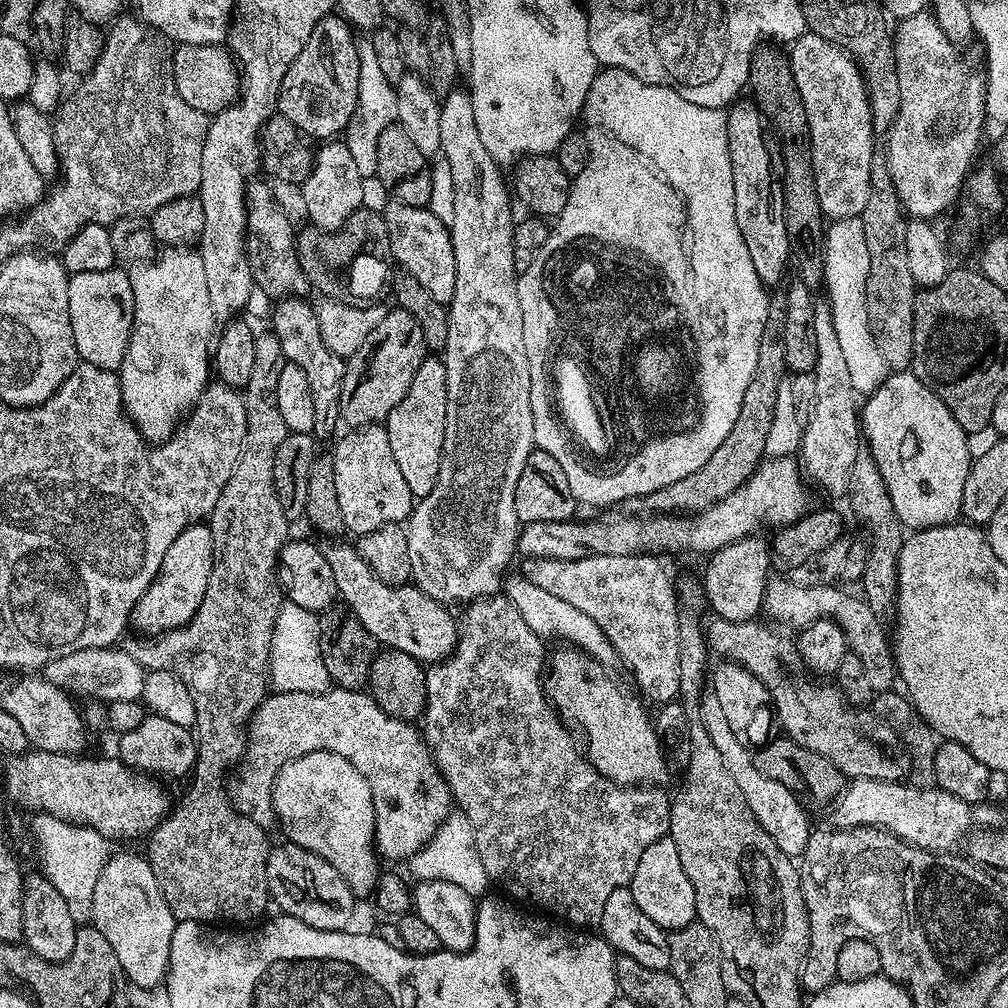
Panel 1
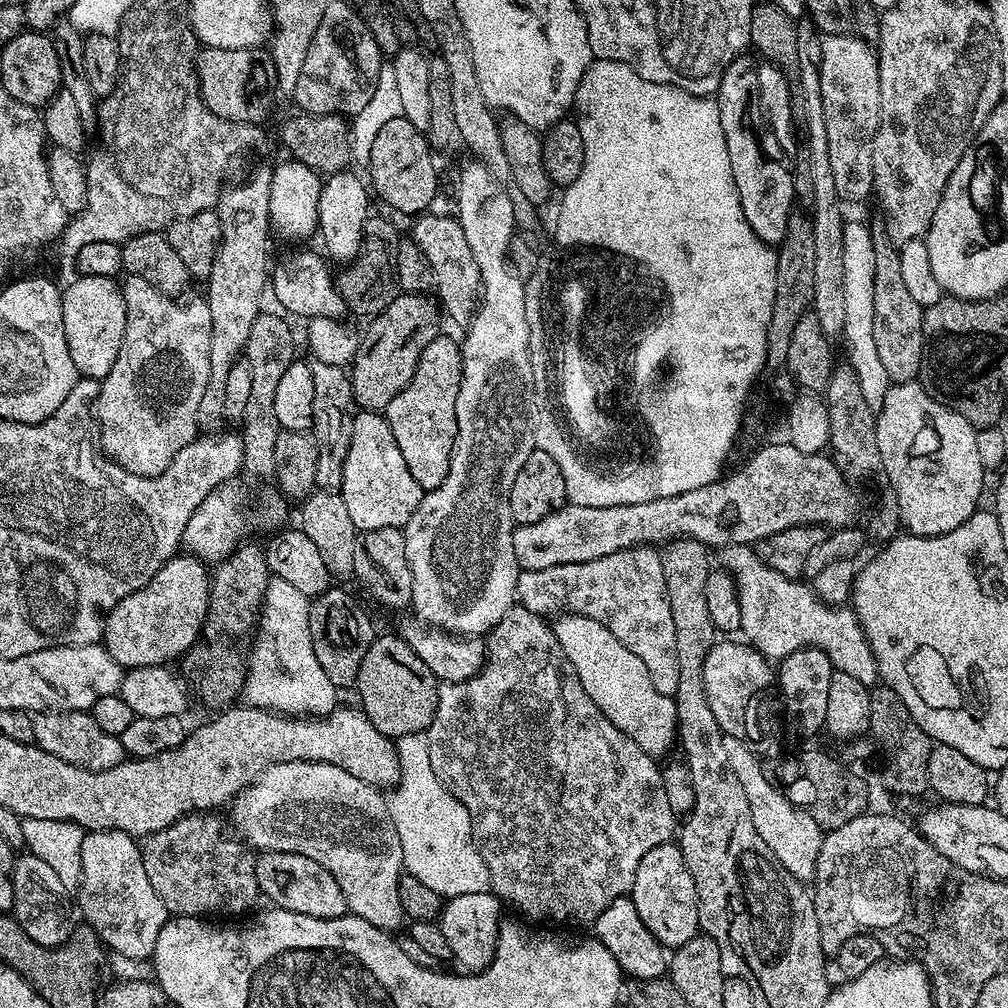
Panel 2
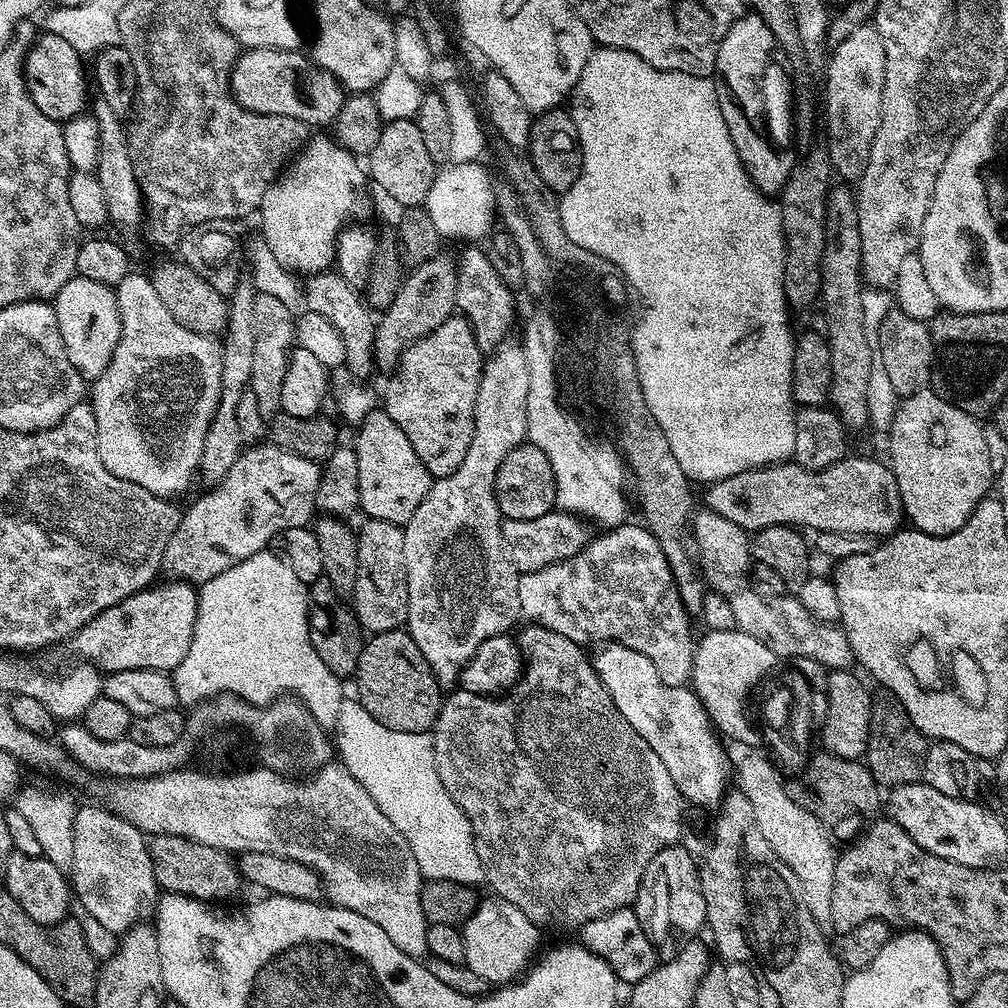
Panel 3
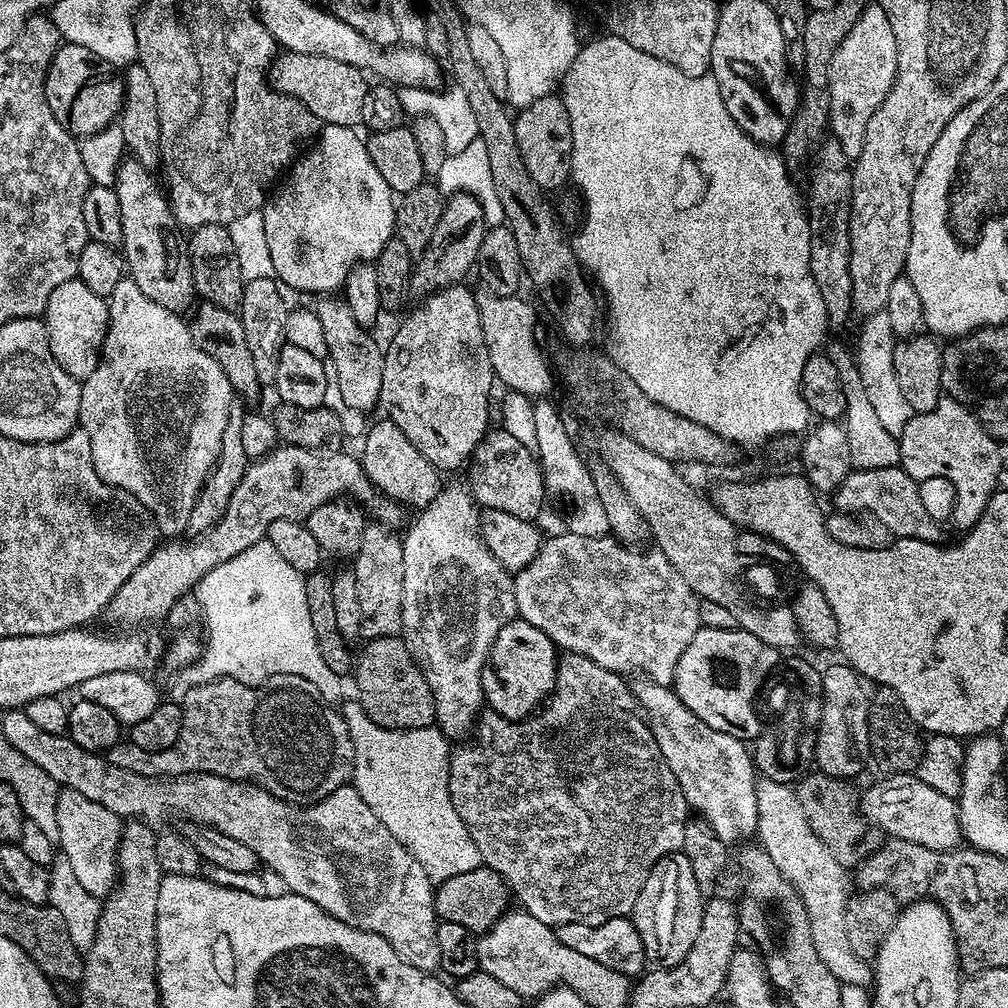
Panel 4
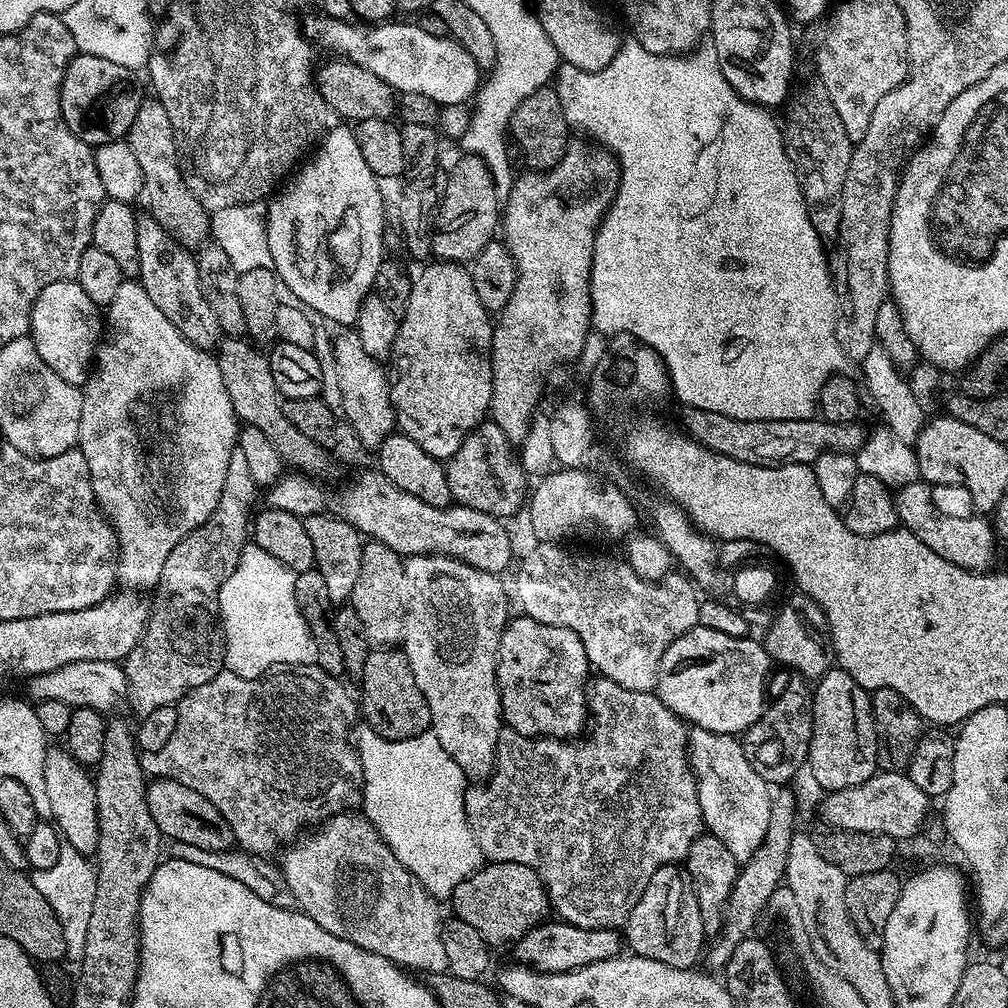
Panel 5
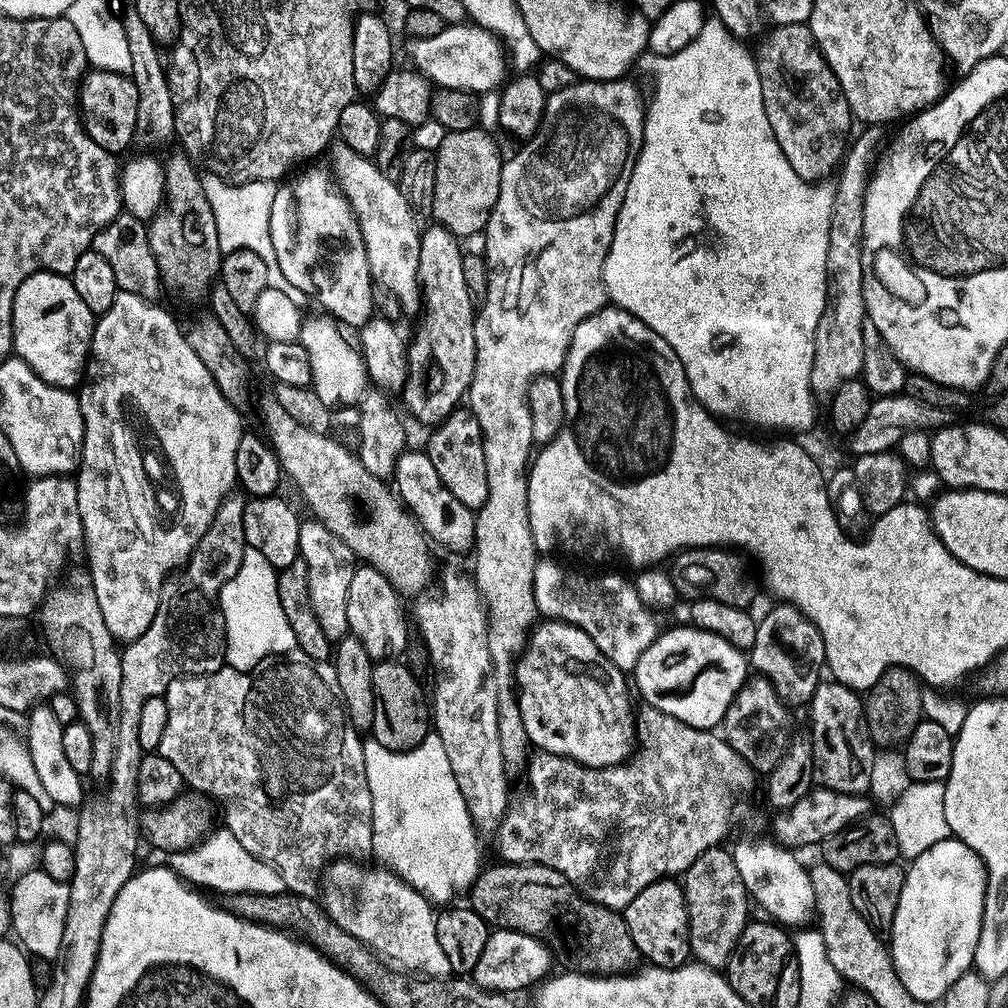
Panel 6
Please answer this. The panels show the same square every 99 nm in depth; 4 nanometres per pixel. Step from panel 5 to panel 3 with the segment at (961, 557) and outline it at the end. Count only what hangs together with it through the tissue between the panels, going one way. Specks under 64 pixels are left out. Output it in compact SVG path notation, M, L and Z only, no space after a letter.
M846 456L838 463L826 466L817 472L806 470L795 462L769 464L766 468L751 468L742 474L734 474L730 478L709 483L707 511L720 514L734 526L742 526L751 534L766 526L787 524L799 526L813 533L830 532L858 534L859 536L875 536L884 538L897 531L904 522L901 496L897 493L897 480L891 467L874 458L851 458Z

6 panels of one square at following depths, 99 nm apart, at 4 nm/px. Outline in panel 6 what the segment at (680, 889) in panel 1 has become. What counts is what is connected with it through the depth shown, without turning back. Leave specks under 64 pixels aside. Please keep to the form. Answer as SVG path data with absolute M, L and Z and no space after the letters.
M675 879L656 880L630 906L622 909L630 938L637 953L644 956L649 965L658 968L680 968L689 963L692 956L690 944L690 926L687 918L687 904L683 887Z

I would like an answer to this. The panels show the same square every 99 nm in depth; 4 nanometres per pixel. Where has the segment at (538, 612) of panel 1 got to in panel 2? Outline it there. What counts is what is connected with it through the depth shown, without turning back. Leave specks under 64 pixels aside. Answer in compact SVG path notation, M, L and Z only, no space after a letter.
M560 614L551 625L552 632L558 638L566 658L574 666L586 694L594 698L596 705L606 714L618 730L622 730L642 750L646 750L653 758L667 757L672 746L677 743L676 701L666 694L658 694L654 690L654 682L650 678L650 670L646 670L646 662L634 654L634 650L626 650L602 622L594 622L594 618Z

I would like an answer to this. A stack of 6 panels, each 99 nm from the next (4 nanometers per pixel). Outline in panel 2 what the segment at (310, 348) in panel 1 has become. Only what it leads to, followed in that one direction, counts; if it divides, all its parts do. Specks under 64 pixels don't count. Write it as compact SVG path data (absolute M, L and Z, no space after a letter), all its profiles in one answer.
M313 359L310 362L314 383L314 405L311 431L318 442L318 463L315 471L317 489L334 490L342 480L346 451L349 450L353 433L353 418L356 413L356 403L353 398L352 381L349 373L329 363Z

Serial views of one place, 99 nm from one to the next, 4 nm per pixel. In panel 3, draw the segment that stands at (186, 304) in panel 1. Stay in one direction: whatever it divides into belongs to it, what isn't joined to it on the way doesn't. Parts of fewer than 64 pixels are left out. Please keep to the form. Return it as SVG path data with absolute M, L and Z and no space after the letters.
M129 271L122 282L114 285L114 291L120 315L118 346L114 346L110 366L90 388L90 403L98 422L98 454L102 454L110 474L134 482L155 496L176 498L191 486L192 480L194 484L200 466L206 432L222 390L222 348L211 335L178 326L145 273Z

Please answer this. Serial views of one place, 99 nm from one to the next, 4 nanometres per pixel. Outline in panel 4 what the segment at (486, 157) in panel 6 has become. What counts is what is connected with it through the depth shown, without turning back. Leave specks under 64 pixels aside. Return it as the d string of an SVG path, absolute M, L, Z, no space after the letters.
M465 194L453 195L445 203L444 213L434 230L430 246L415 261L416 269L410 272L410 292L419 298L428 298L437 292L443 292L452 284L461 283L468 271L477 267L479 246L483 240L486 225L483 208L475 197Z

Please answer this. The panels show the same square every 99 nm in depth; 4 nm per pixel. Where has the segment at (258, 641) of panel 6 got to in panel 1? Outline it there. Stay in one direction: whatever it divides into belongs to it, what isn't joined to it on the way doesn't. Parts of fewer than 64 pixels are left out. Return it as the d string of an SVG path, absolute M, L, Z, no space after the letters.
M287 602L281 603L270 642L268 679L271 687L277 692L315 694L328 691L330 681L326 674L326 666L322 662L320 622L317 613L302 610L300 606Z

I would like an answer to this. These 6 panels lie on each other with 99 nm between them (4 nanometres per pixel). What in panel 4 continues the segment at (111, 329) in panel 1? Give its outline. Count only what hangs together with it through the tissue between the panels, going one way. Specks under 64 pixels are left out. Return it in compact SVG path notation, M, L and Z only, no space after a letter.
M80 279L62 282L50 294L50 302L46 306L42 317L46 330L48 331L48 341L50 350L66 370L75 380L83 382L94 374L94 370L100 365L100 351L106 338L108 329L108 301L105 297L94 294L90 286L83 284Z

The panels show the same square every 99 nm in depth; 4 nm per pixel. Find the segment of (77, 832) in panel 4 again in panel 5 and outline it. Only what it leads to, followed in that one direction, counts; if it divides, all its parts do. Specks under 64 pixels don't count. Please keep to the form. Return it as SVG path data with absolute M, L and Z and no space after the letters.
M49 747L46 754L46 791L50 797L51 819L60 829L65 845L88 858L95 853L100 830L96 786L93 777L84 772L87 771L63 747Z

